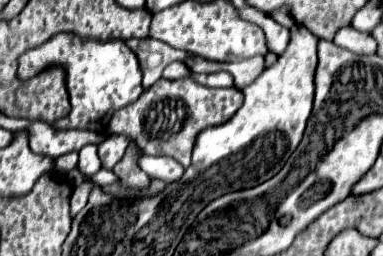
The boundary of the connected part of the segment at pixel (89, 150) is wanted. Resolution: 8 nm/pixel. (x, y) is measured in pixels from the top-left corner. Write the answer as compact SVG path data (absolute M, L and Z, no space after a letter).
M85 145L81 151L79 151L79 165L81 173L85 173L87 177L95 175L97 171L101 169L101 161L98 156L97 145Z

